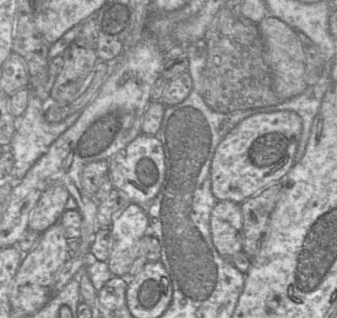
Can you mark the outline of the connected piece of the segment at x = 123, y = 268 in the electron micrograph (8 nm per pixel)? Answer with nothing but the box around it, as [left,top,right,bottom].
[107,202,149,277]

